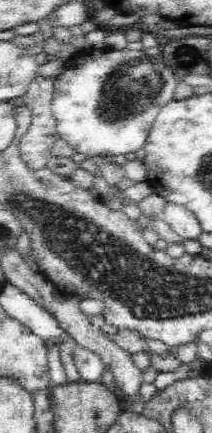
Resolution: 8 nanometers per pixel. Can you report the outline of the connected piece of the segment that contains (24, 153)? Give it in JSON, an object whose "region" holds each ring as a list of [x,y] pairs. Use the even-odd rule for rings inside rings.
{"region":[[[37,76],[22,95],[29,107],[30,125],[20,137],[19,152],[30,171],[47,168],[49,149],[59,139],[57,120],[51,109],[53,88],[53,79]]]}

